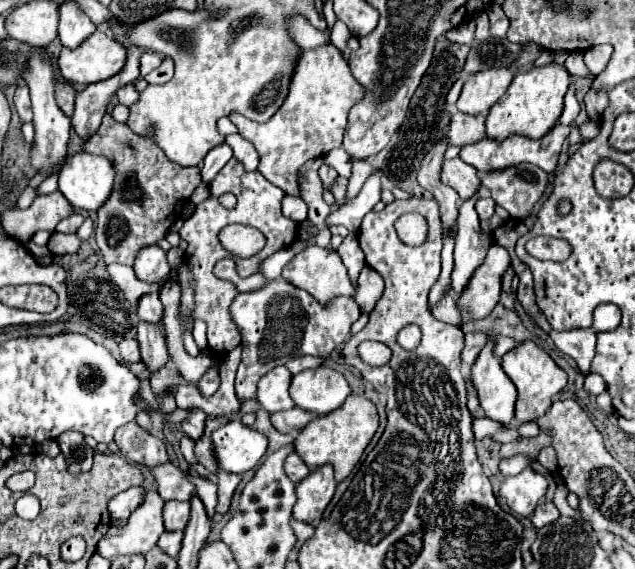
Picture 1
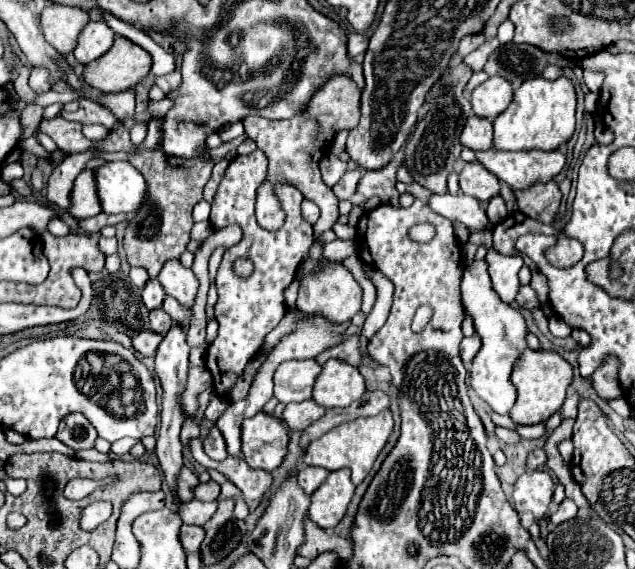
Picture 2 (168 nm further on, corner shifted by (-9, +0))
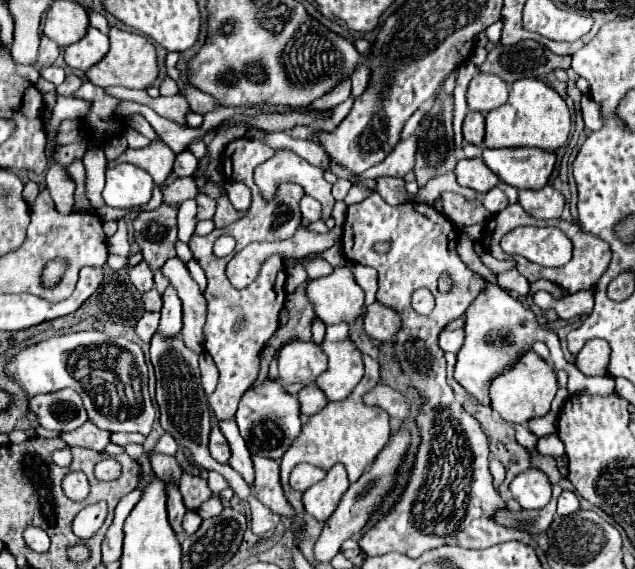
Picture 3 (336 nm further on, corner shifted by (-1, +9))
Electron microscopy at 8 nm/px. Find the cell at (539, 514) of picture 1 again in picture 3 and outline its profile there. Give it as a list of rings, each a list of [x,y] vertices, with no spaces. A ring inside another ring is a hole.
[[[563,491],[557,501],[557,515],[571,515],[579,509],[579,499],[573,491]]]

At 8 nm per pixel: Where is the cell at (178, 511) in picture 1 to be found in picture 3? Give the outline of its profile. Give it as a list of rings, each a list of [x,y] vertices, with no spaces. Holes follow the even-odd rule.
[[[209,497],[201,507],[199,507],[199,515],[203,517],[203,519],[209,519],[209,517],[215,517],[215,515],[219,515],[219,511],[223,509],[223,505],[221,505],[221,501],[219,501],[219,497]]]

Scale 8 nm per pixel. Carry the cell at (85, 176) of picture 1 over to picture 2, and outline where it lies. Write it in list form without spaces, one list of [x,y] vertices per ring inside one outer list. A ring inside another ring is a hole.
[[[109,162],[97,168],[95,180],[107,214],[137,212],[147,198],[147,182],[129,162]]]

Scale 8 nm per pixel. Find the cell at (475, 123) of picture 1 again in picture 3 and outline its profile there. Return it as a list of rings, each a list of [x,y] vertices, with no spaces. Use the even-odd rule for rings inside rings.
[[[467,111],[465,121],[463,121],[463,137],[467,143],[473,145],[483,145],[483,137],[485,137],[485,115],[477,113],[477,111]]]

